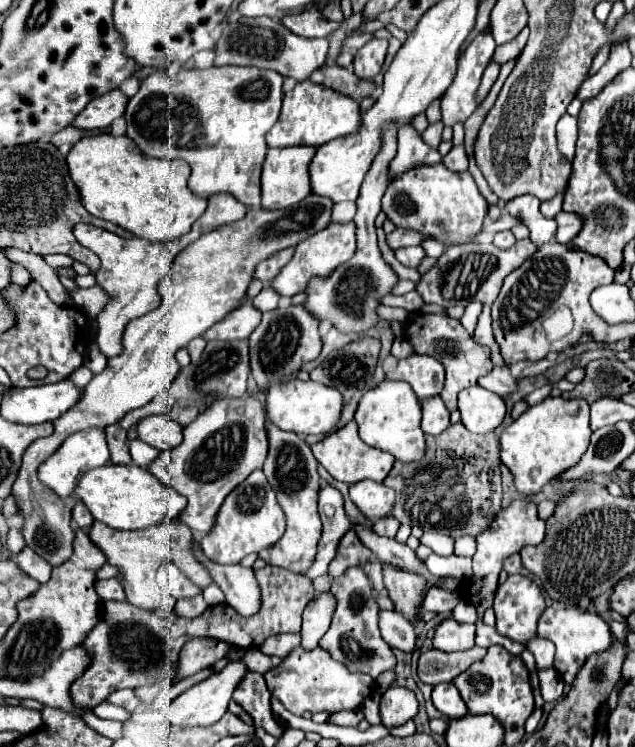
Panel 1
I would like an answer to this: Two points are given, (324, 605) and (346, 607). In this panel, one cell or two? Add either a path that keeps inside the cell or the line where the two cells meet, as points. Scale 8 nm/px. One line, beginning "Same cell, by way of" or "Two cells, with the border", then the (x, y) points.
Two cells, with the border (319, 645), (321, 638), (327, 633), (327, 630), (329, 630), (330, 628), (332, 617), (335, 613), (337, 605), (335, 595), (329, 590)

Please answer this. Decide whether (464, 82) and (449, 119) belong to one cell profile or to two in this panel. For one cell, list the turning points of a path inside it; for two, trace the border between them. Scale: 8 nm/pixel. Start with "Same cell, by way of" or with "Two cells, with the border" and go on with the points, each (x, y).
Same cell, by way of (455, 101)

